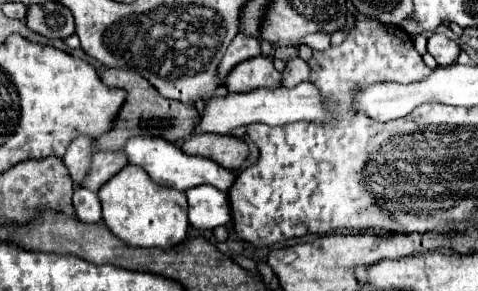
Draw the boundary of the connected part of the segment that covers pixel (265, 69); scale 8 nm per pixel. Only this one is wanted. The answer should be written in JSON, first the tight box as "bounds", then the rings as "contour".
{"bounds":[226,55,282,93],"contour":[[[262,55],[244,61],[242,65],[236,65],[234,73],[230,73],[230,77],[226,79],[226,89],[230,93],[246,93],[260,87],[266,89],[282,87],[282,75],[274,69],[272,61]]]}

